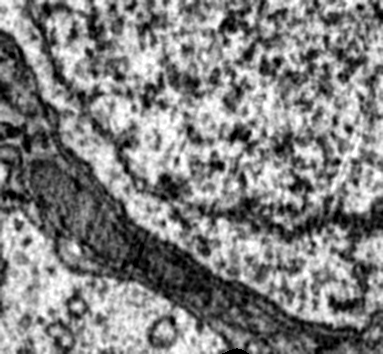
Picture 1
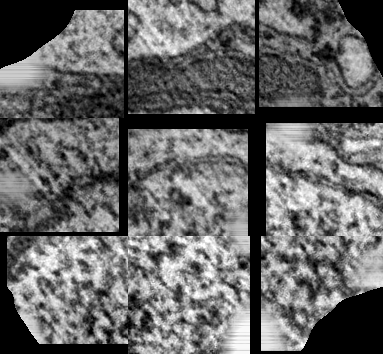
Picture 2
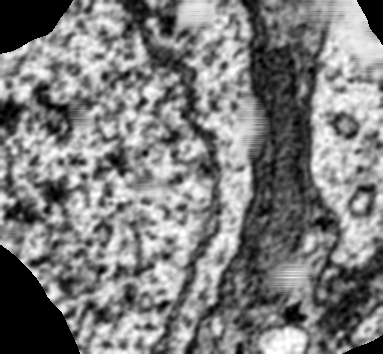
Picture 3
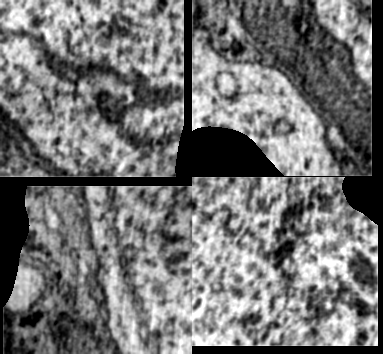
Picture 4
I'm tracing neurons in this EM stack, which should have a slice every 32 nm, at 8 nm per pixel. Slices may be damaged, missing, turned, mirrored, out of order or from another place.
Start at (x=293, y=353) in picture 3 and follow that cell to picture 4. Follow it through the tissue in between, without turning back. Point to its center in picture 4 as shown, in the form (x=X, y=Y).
(x=18, y=298)

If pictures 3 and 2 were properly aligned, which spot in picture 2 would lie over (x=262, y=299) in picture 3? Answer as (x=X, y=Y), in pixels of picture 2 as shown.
(x=311, y=87)

